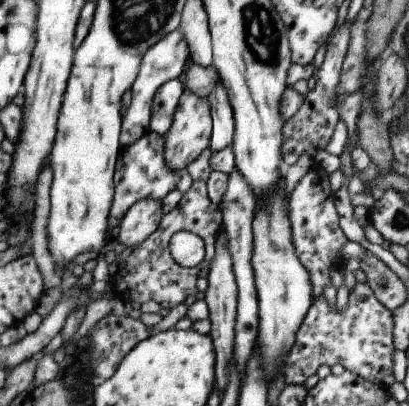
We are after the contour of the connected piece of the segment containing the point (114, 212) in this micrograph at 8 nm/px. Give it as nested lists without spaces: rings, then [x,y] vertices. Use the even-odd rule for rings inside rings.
[[[148,131],[130,146],[120,148],[112,175],[114,192],[108,211],[108,226],[104,229],[109,234],[108,238],[113,237],[123,214],[136,201],[142,199],[161,200],[168,191],[175,188],[179,174],[170,170],[164,163],[162,143],[163,136]]]

